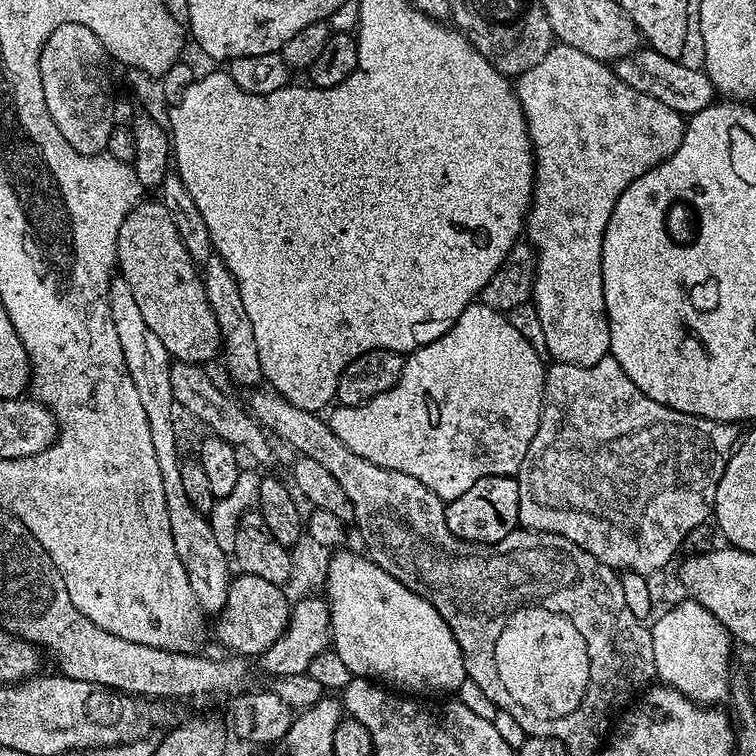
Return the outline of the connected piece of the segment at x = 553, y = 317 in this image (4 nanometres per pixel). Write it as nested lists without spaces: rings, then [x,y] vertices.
[[[553,43],[552,48],[538,62],[538,66],[530,66],[519,76],[514,84],[516,97],[520,99],[520,105],[524,111],[524,117],[528,123],[528,133],[532,139],[532,153],[536,155],[536,181],[532,191],[532,209],[528,211],[526,221],[526,240],[536,249],[536,281],[532,287],[531,303],[535,304],[538,310],[538,319],[542,322],[542,330],[546,333],[546,352],[552,355],[553,361],[561,364],[573,364],[574,366],[590,366],[598,362],[603,356],[609,355],[610,326],[606,314],[606,302],[602,290],[602,238],[606,234],[606,222],[610,222],[610,214],[614,214],[614,202],[634,182],[634,178],[642,178],[646,170],[658,166],[678,146],[684,137],[685,117],[675,112],[670,106],[664,106],[658,102],[658,98],[650,98],[650,94],[642,94],[634,90],[634,86],[626,86],[622,78],[618,78],[615,71],[605,61],[590,58],[590,54],[582,54],[582,50],[574,50],[569,44]]]

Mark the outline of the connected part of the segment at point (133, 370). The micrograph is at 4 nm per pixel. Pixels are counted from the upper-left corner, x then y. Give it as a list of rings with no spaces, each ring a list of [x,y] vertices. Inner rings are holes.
[[[113,275],[108,283],[107,297],[110,302],[110,318],[114,318],[114,330],[118,330],[118,343],[122,345],[128,373],[138,390],[142,410],[146,410],[146,422],[150,422],[154,458],[158,458],[158,470],[162,470],[162,490],[166,490],[166,510],[170,514],[170,530],[174,534],[174,550],[178,550],[178,558],[190,578],[190,590],[194,590],[194,598],[201,613],[219,614],[226,606],[226,594],[232,585],[234,572],[230,567],[229,553],[225,545],[224,548],[220,545],[220,540],[208,521],[209,517],[194,510],[182,487],[182,453],[176,449],[176,424],[172,421],[172,412],[177,411],[177,406],[174,390],[170,390],[170,370],[174,361],[168,355],[166,346],[162,346],[158,334],[154,334],[154,330],[146,326],[138,302],[123,276]]]

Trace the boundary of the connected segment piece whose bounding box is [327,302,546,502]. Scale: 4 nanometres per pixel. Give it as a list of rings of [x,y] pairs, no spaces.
[[[473,302],[458,314],[458,322],[442,334],[442,338],[434,338],[426,346],[416,348],[414,351],[407,353],[402,370],[402,378],[386,394],[378,394],[378,398],[370,398],[370,402],[359,404],[358,406],[346,406],[341,404],[331,409],[332,416],[327,417],[329,426],[342,438],[358,458],[366,458],[366,462],[374,462],[374,466],[386,466],[386,470],[402,470],[402,474],[410,474],[410,478],[418,478],[422,486],[429,488],[439,500],[445,502],[458,498],[474,486],[482,478],[491,476],[516,476],[519,473],[522,462],[526,458],[526,450],[530,450],[530,442],[534,442],[534,434],[538,430],[540,421],[540,411],[544,405],[544,374],[546,371],[545,361],[540,361],[541,353],[514,326],[508,321],[507,315],[502,312],[490,310],[490,306],[479,302]]]

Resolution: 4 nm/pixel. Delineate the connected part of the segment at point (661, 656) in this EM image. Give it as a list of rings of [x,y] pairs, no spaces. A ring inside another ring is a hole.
[[[667,571],[651,572],[648,575],[650,602],[657,613],[651,621],[654,642],[654,666],[661,685],[676,688],[697,702],[724,702],[728,698],[728,678],[733,675],[732,647],[734,641],[728,631],[697,600],[682,597],[675,575],[667,576]],[[676,604],[673,608],[668,608]],[[656,620],[656,621],[655,621]],[[721,700],[721,701],[720,701]]]

